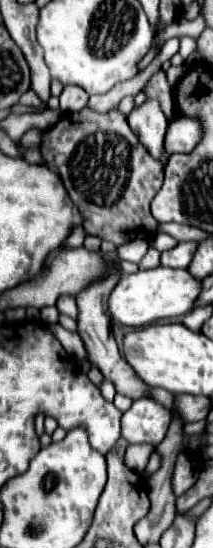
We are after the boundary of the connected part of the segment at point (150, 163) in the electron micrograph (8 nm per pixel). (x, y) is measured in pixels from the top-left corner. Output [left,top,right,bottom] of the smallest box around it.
[41,109,163,247]

